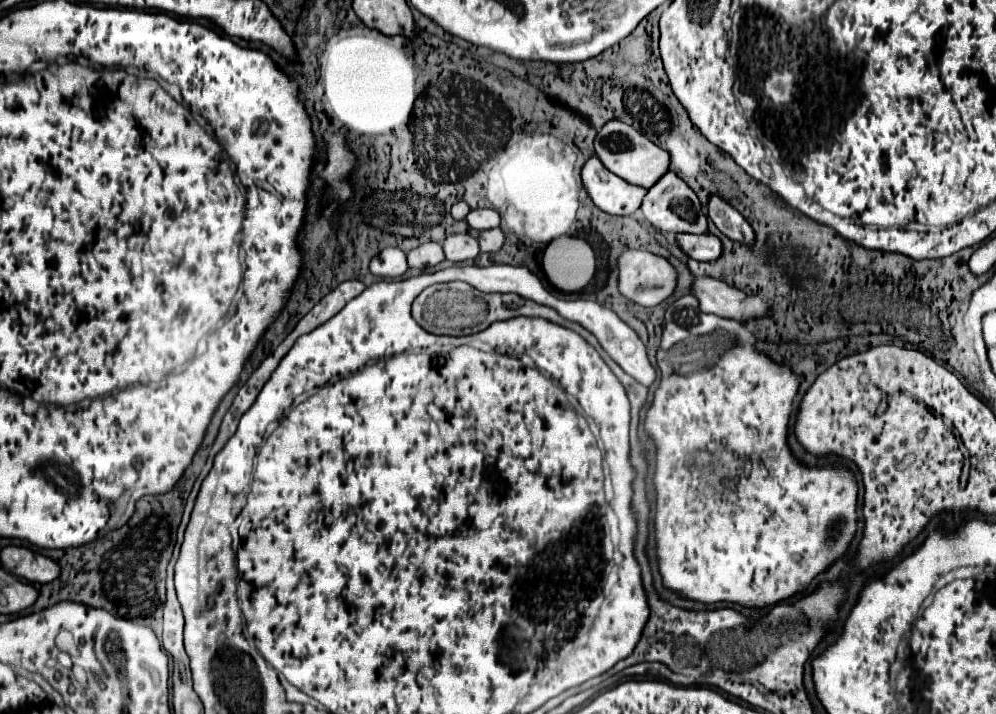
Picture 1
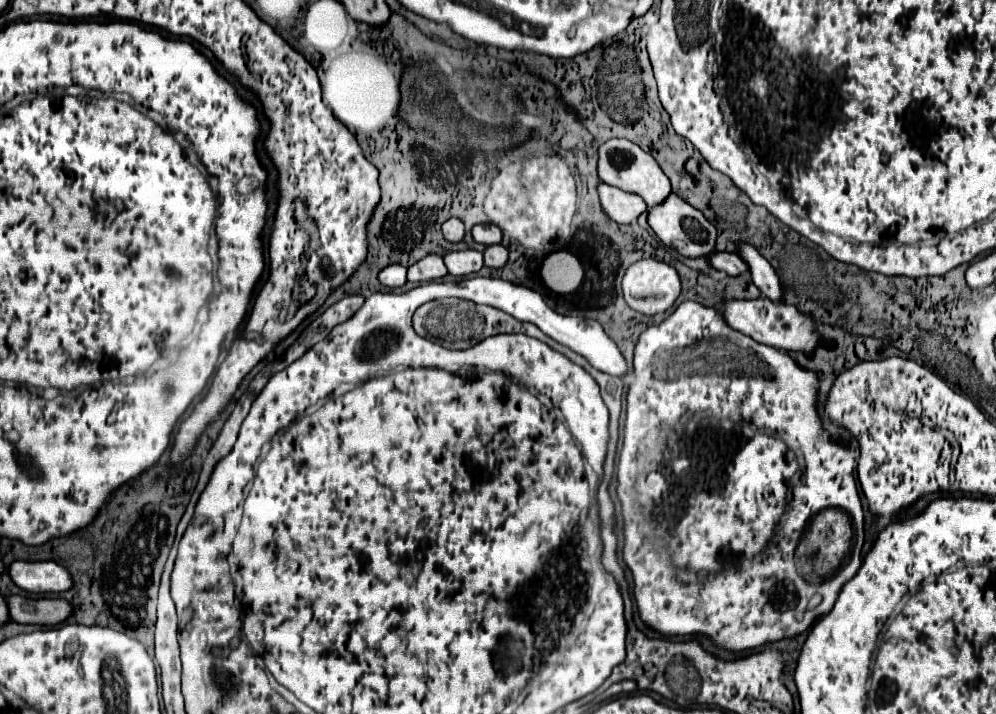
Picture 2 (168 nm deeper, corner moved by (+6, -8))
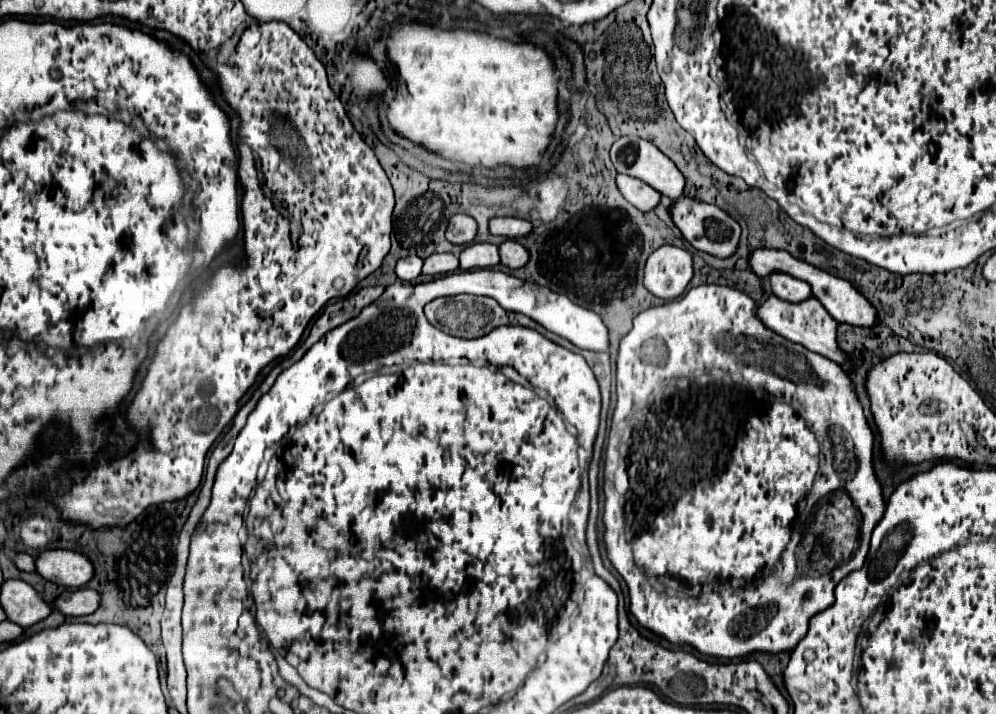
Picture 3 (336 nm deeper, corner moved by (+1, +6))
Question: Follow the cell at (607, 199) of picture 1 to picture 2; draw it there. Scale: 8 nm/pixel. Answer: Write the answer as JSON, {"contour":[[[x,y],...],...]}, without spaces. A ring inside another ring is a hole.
{"contour":[[[603,182],[597,186],[597,194],[603,212],[617,224],[631,224],[633,220],[637,220],[639,214],[647,210],[645,200],[639,198],[637,194],[627,194]]]}

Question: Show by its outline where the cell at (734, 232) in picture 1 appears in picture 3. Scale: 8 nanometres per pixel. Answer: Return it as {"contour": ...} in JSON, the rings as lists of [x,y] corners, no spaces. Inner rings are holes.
{"contour":[[[770,274],[768,284],[772,288],[772,294],[786,300],[786,302],[804,302],[808,298],[812,298],[812,288],[808,286],[808,282],[792,278],[788,274]]]}

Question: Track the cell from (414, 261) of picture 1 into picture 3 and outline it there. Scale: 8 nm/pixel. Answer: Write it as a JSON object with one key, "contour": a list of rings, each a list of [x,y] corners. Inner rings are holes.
{"contour":[[[432,254],[430,258],[424,260],[422,272],[430,274],[430,276],[450,274],[450,272],[458,270],[458,264],[460,264],[458,256],[454,256],[454,254]]]}

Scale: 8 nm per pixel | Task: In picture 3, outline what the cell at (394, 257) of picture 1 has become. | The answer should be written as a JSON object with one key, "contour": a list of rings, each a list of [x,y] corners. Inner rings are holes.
{"contour":[[[416,256],[402,258],[398,262],[398,266],[396,266],[396,274],[404,282],[414,282],[422,274],[422,264],[424,264],[424,260],[422,258],[416,258]]]}

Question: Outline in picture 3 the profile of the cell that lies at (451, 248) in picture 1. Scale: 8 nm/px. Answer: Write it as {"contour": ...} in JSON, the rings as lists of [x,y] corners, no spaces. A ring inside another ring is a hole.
{"contour":[[[472,244],[464,248],[460,254],[460,268],[474,270],[474,268],[490,268],[500,262],[498,246],[494,244]]]}

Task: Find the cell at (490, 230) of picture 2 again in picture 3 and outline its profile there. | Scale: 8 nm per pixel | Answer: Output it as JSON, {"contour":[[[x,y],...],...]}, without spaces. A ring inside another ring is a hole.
{"contour":[[[492,218],[490,232],[496,236],[504,236],[508,240],[516,240],[528,236],[532,232],[532,224],[520,218]]]}

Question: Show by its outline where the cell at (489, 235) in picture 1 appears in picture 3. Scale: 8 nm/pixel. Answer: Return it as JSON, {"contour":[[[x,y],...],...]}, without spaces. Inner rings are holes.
{"contour":[[[506,240],[504,244],[500,244],[500,258],[502,258],[502,264],[508,268],[522,268],[528,264],[530,254],[516,240]]]}

